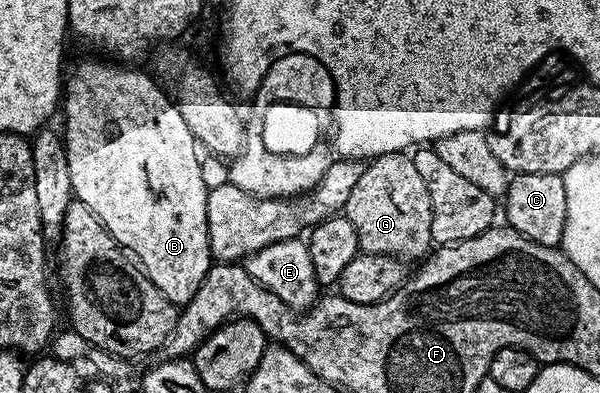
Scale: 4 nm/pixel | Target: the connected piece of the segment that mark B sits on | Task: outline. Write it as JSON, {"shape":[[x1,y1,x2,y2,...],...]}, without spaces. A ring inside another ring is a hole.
{"shape":[[83,60,70,72,65,80,65,99,61,104,61,112,67,115,67,132,65,131,65,143,67,146,67,157,69,158,69,182,74,199,80,200,109,230,109,234,119,244,120,248,126,250,137,261,143,273,177,306,186,306,197,294,197,286,205,282,205,274,211,269,213,257,209,246,209,230,207,229,207,189,203,180,203,164,199,160,200,149,197,147,195,136,185,126,185,118,181,118,181,110,175,105,174,100,161,87,160,81,150,71,142,72,135,66,124,66,119,62,107,62,102,64,99,60]]}

